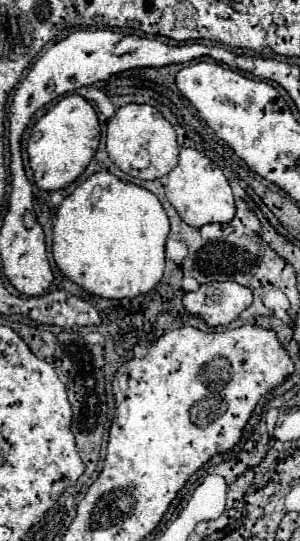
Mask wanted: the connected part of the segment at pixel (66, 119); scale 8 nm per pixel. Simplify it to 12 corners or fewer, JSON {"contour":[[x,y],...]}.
{"contour":[[69,94],[35,125],[39,189],[73,183],[100,143],[95,109]]}

